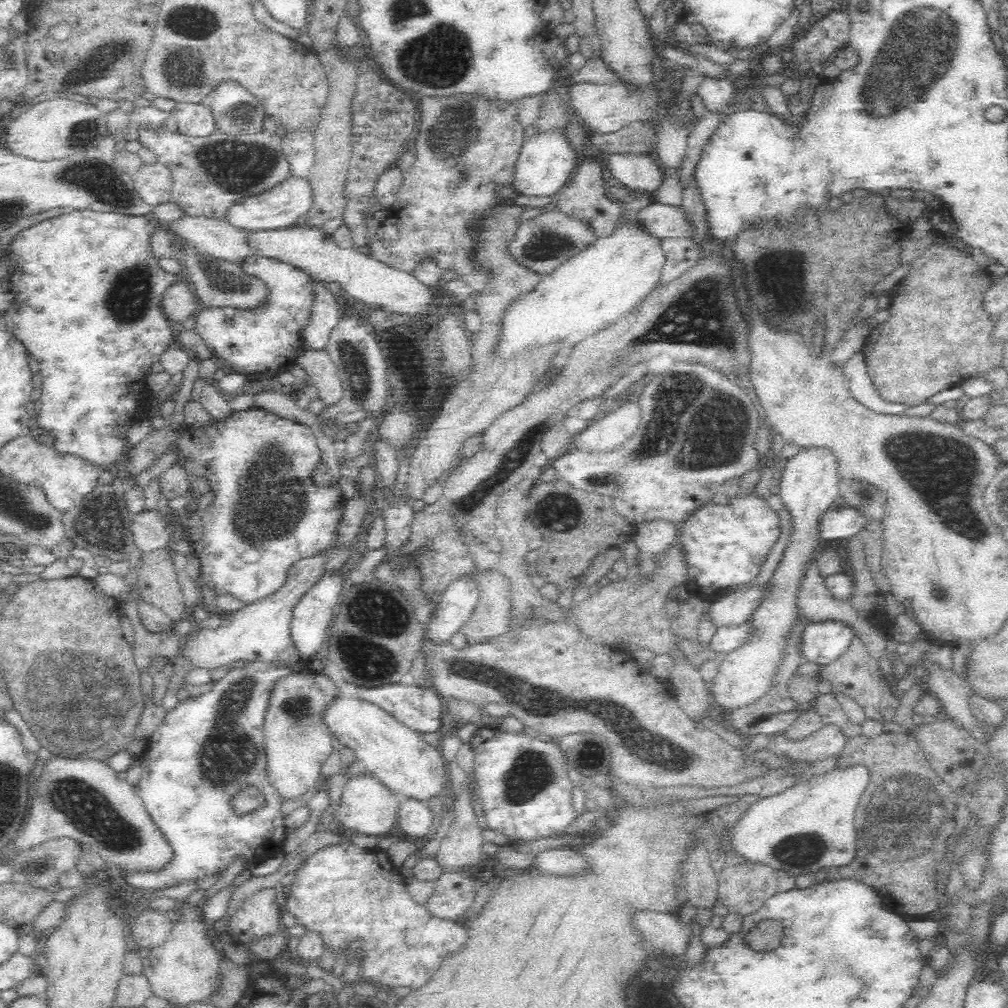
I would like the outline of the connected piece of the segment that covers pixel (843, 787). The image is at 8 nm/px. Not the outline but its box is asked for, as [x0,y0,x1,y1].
[732,763,870,877]

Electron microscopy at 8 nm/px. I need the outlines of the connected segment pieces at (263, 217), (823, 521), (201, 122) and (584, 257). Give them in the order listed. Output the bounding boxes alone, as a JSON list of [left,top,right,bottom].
[[227,175,314,232],[814,506,866,542],[171,102,218,137],[500,213,666,356]]

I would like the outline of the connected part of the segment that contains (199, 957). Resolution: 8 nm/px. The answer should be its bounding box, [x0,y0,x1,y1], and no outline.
[142,896,220,1005]

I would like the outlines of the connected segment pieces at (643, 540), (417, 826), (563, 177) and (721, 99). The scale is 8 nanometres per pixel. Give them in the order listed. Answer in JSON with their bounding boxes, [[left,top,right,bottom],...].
[[634,520,679,571],[397,798,436,839],[514,123,578,198],[697,73,734,112]]

